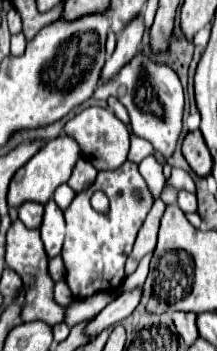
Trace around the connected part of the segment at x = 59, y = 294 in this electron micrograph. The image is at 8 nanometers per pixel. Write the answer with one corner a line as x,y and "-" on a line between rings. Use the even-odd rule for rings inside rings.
60,280
55,283
53,294
54,300
64,307
66,307
74,300
72,293
68,285
66,284
65,280

